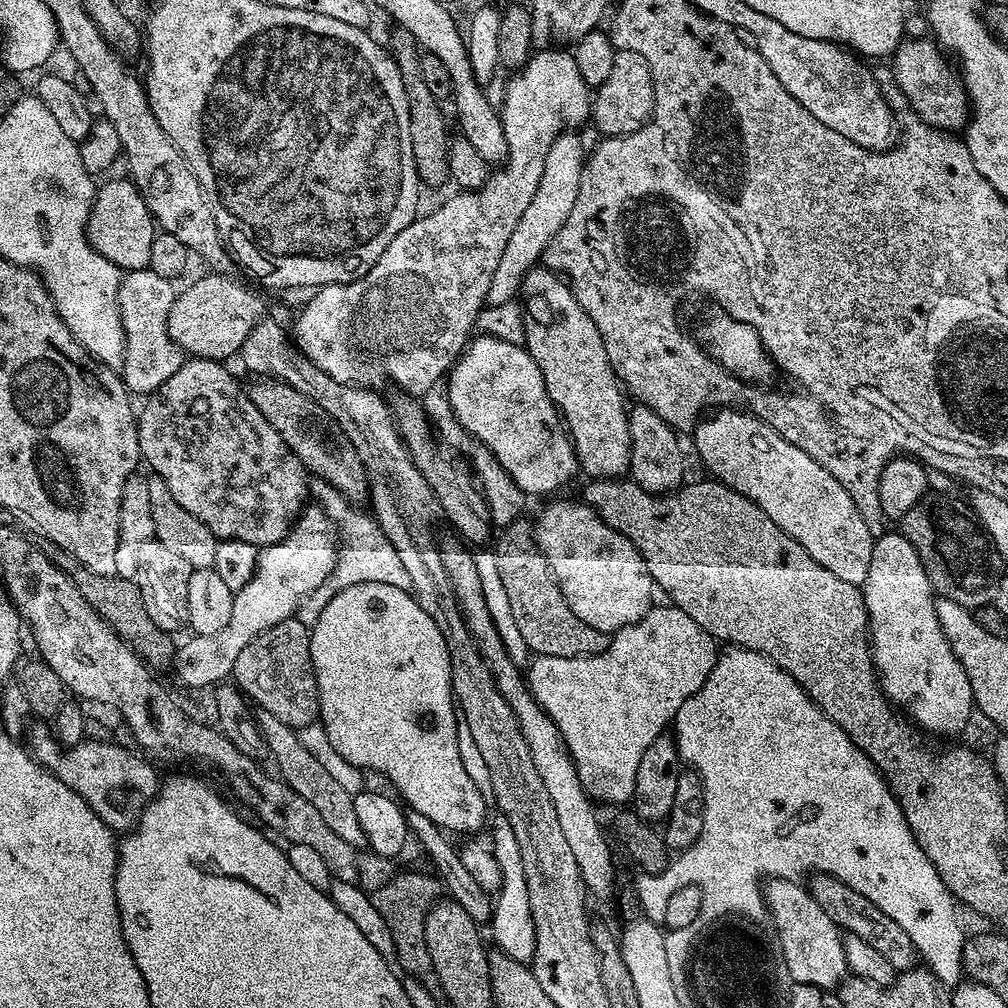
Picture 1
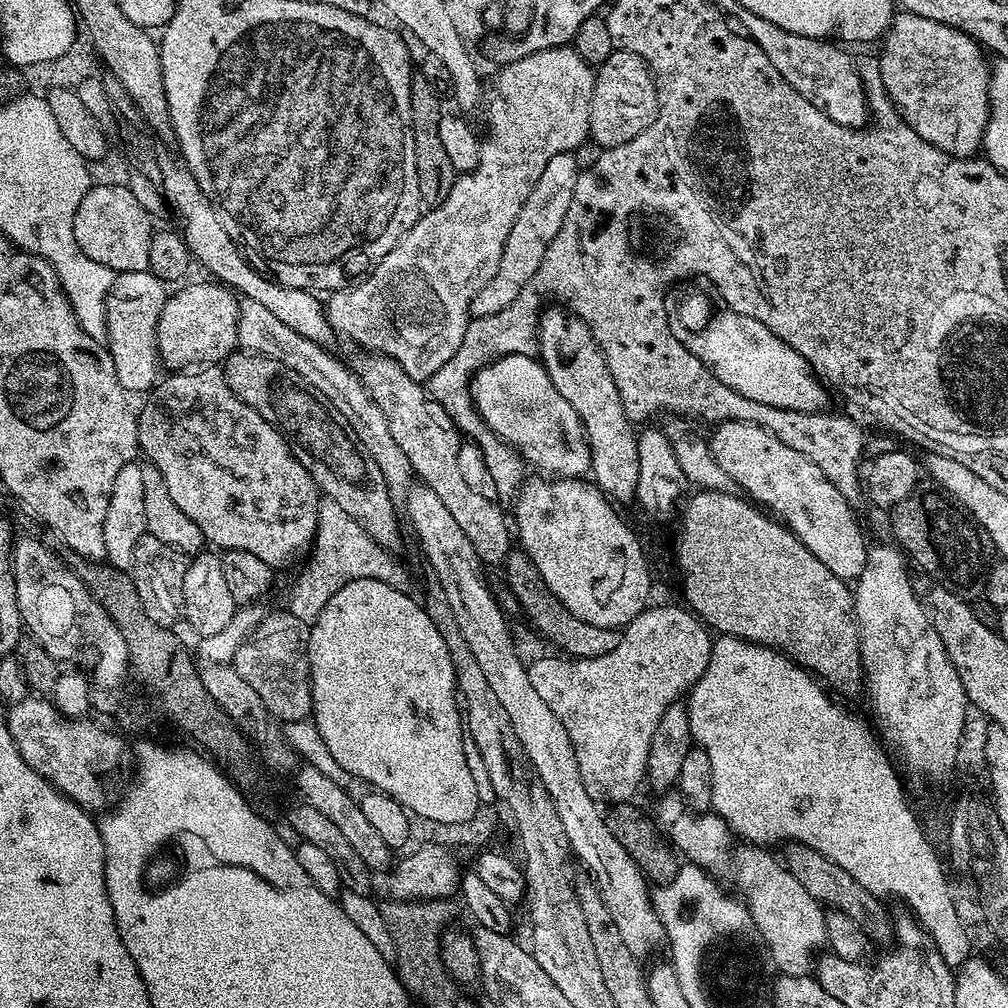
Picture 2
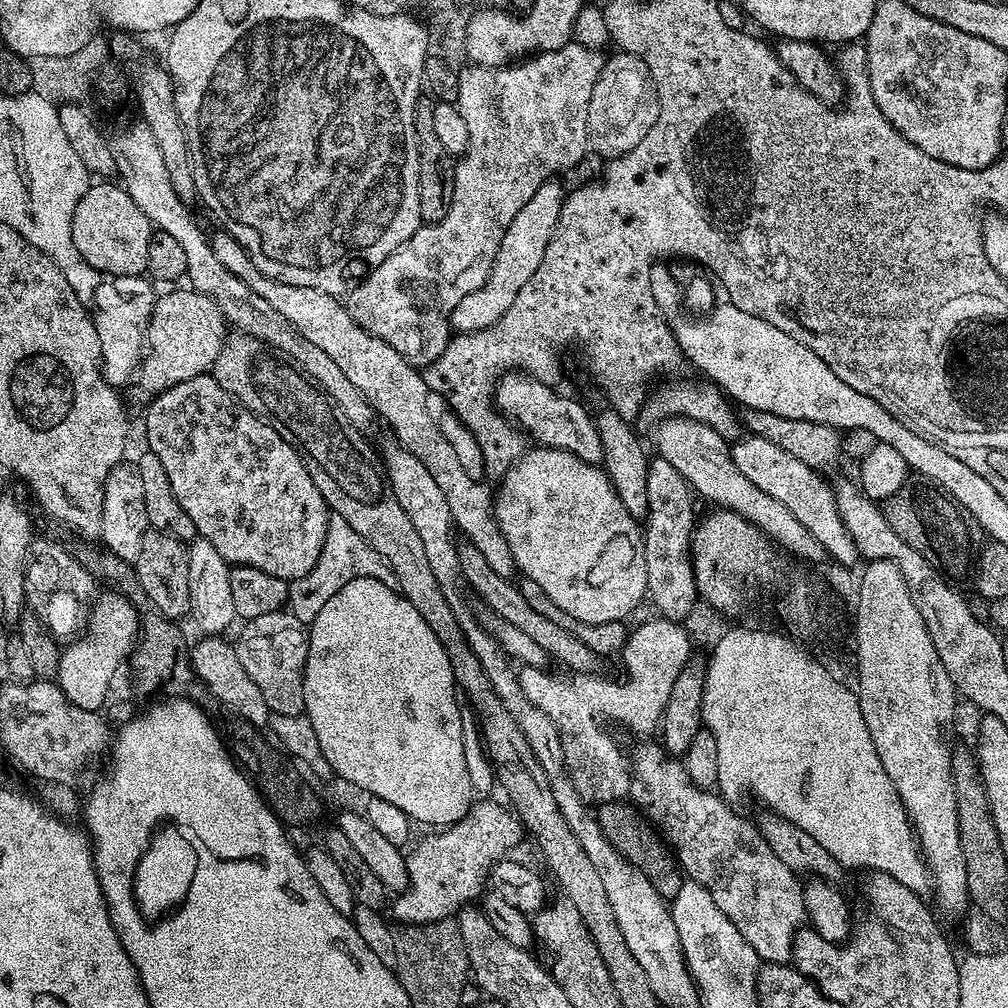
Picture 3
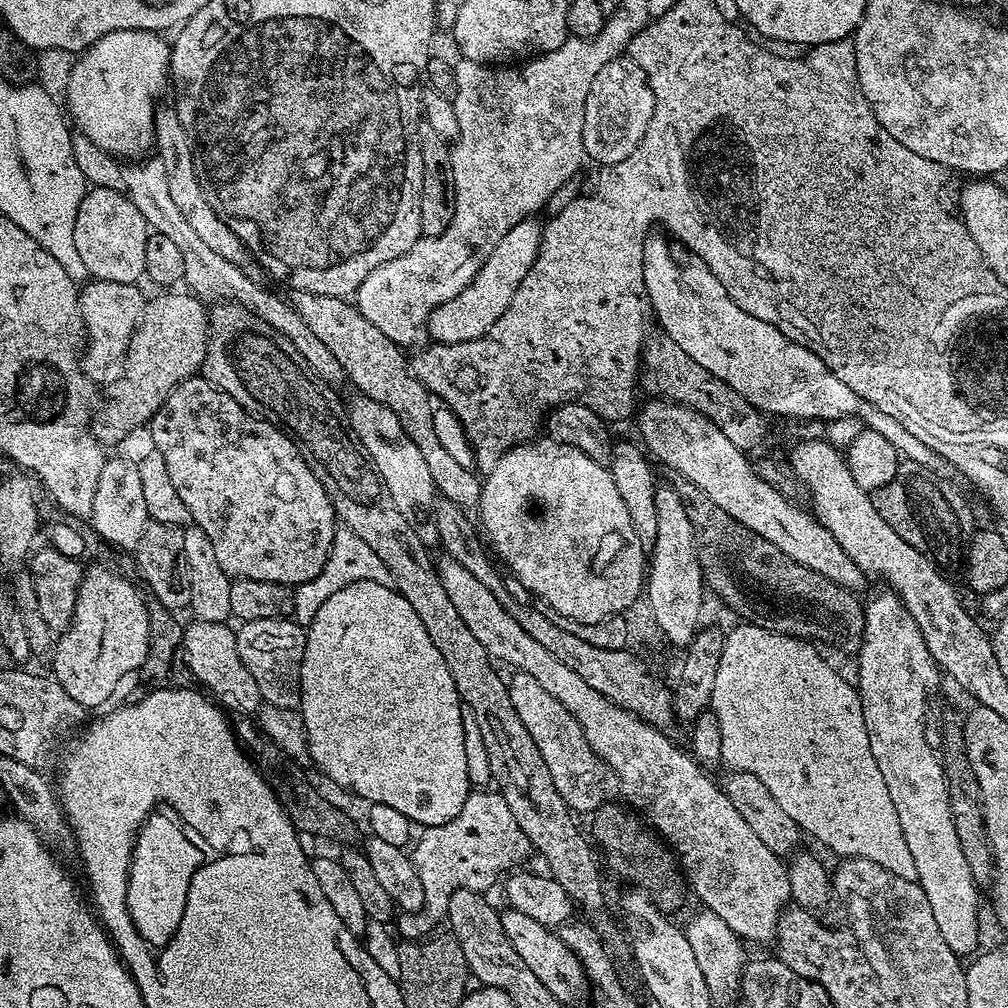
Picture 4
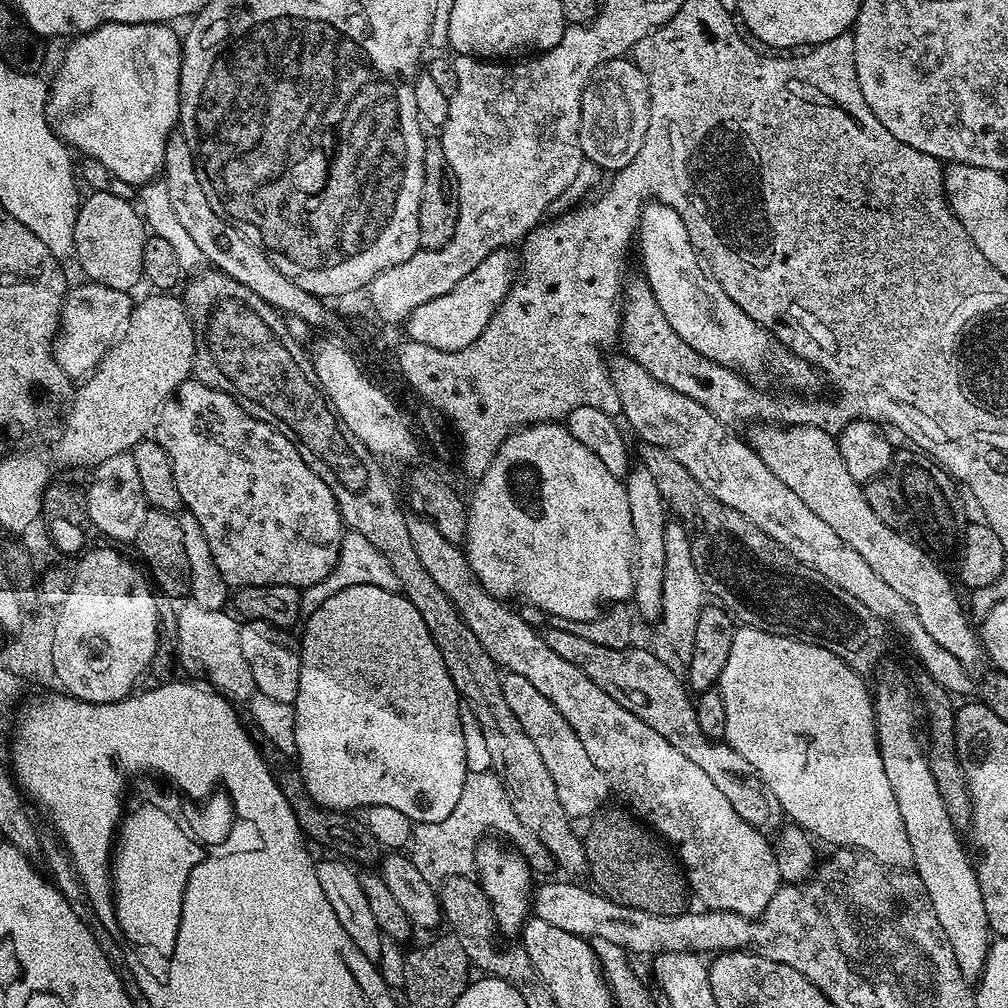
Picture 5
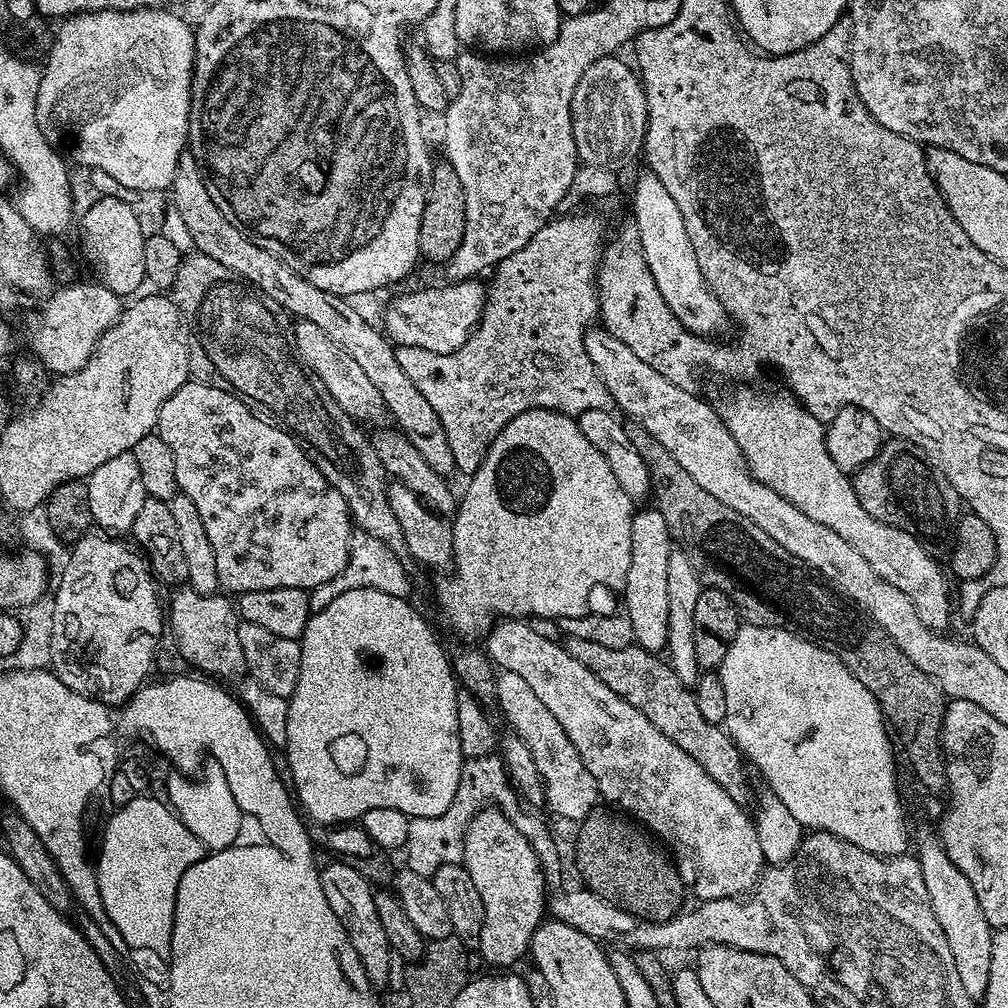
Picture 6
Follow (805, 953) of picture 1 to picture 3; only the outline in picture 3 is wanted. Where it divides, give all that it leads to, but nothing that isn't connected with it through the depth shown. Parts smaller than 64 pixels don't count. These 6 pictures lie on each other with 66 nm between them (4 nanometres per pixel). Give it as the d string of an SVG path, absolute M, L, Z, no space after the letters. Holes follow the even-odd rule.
M659 743L644 744L636 753L631 753L630 767L632 769L632 786L630 789L631 803L635 804L649 821L658 829L661 837L670 845L685 877L689 881L698 883L705 888L713 898L714 903L722 910L722 914L726 914L734 922L734 926L741 931L746 942L750 942L750 946L754 946L754 950L759 954L761 961L770 964L788 964L792 958L792 943L796 937L796 933L800 931L802 925L806 920L806 913L804 910L804 884L801 877L797 873L790 870L790 866L786 866L778 859L778 854L774 854L774 850L770 850L770 846L762 838L759 827L755 823L752 824L748 820L743 820L738 813L735 812L733 805L725 800L723 796L717 794L715 791L699 788L695 782L690 778L690 774L686 774L683 763L675 756L669 756L664 751Z

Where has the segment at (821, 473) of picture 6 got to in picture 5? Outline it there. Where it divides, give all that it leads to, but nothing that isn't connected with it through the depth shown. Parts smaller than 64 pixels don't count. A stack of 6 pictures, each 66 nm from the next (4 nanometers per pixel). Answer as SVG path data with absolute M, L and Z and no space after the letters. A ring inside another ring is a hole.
M761 424L753 427L750 435L752 449L766 462L770 474L781 482L786 482L846 546L854 546L854 550L866 558L868 565L874 569L895 592L902 594L906 602L914 608L918 622L922 622L926 634L946 650L946 654L954 654L958 662L973 666L982 660L982 645L977 629L970 623L969 617L960 613L960 600L948 581L948 576L939 568L937 561L924 549L910 542L902 534L895 532L874 510L870 510L870 502L866 502L862 485L846 470L842 462L840 445L837 437L824 430L808 425L790 425L781 427L774 424Z

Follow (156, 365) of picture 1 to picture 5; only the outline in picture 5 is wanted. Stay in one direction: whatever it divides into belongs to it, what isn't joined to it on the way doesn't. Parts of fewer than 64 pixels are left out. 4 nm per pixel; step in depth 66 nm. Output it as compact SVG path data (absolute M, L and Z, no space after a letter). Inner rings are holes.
M83 283L77 288L75 285L64 297L60 331L56 333L56 343L52 345L52 357L73 382L83 382L96 371L104 361L104 355L119 340L134 307L133 297L127 292L101 284Z

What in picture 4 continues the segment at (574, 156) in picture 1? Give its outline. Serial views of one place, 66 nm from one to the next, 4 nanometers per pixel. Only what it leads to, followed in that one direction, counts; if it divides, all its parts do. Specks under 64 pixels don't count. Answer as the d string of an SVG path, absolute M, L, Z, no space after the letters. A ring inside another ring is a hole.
M529 218L518 222L494 246L490 258L478 270L476 277L462 290L462 294L454 294L450 302L442 302L430 314L428 319L429 337L437 344L457 344L458 342L470 342L474 338L482 338L506 314L510 302L514 302L514 294L518 294L518 286L530 274L530 266L534 266L534 258L540 249L540 233L542 231L541 221L536 218Z

